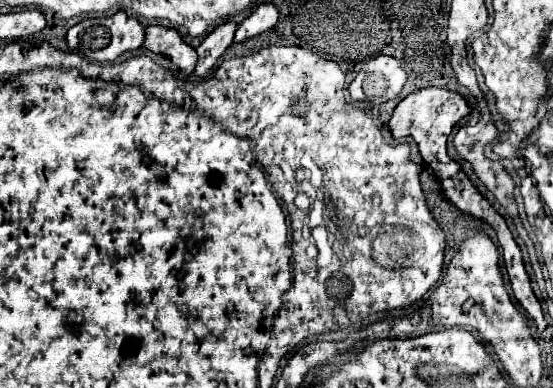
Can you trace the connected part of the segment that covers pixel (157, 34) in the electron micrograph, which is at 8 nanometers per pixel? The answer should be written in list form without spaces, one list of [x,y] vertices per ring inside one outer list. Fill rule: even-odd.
[[[147,27],[145,29],[145,49],[153,51],[153,53],[161,53],[165,57],[169,57],[173,61],[173,65],[185,73],[191,75],[197,63],[197,53],[193,47],[189,47],[175,29],[167,29],[167,27]]]

